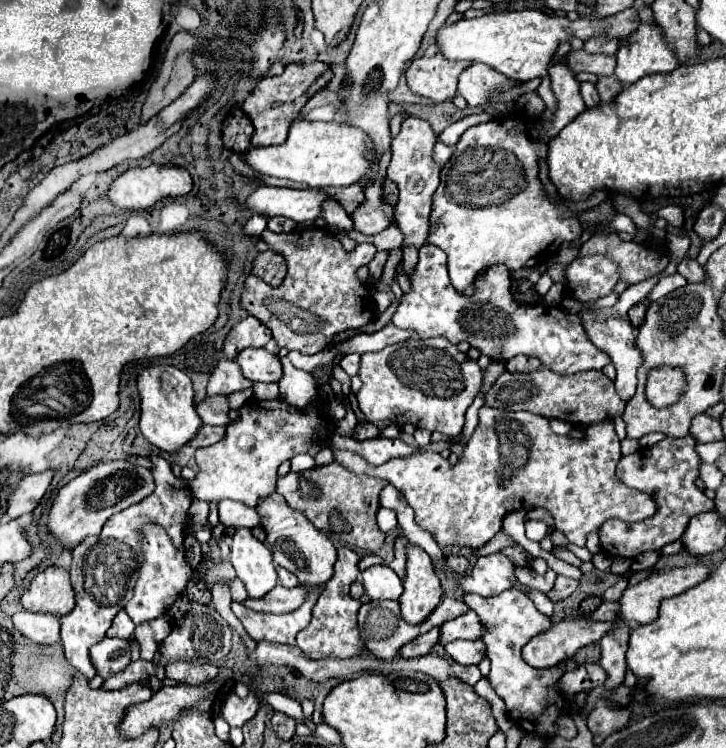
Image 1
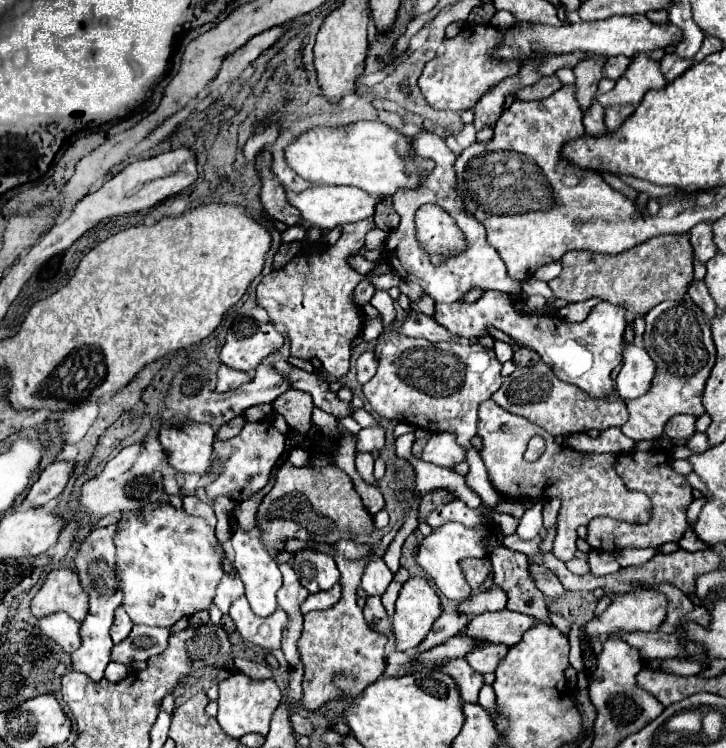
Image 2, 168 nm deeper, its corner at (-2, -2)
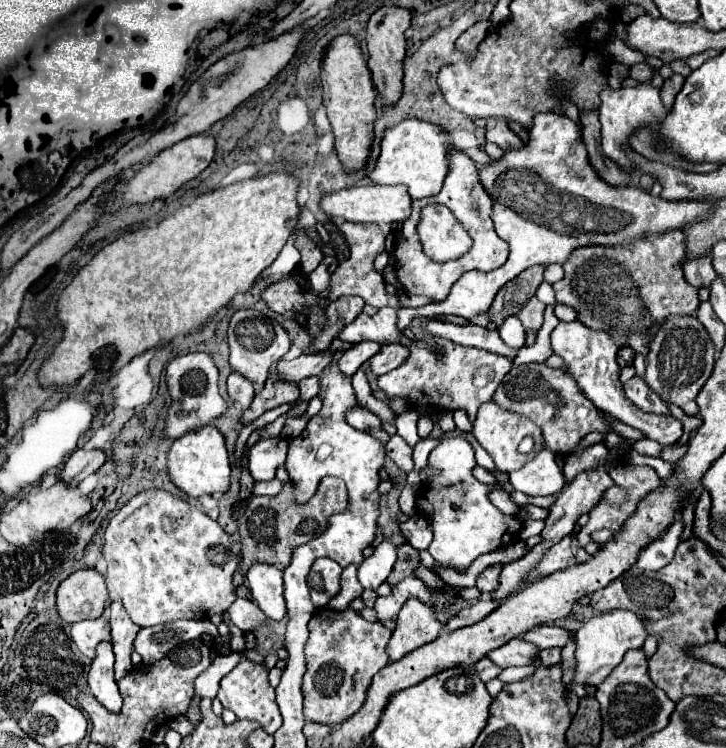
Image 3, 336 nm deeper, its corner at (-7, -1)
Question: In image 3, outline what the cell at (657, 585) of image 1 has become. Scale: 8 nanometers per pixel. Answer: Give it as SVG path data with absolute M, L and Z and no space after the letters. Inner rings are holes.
M611 609L607 613L599 613L591 617L587 623L581 625L579 633L575 631L575 637L579 635L575 659L577 659L577 671L573 677L573 683L581 685L599 685L605 675L611 673L611 669L621 663L623 655L629 649L641 649L649 631L645 629L643 619L639 619L633 611L625 609Z

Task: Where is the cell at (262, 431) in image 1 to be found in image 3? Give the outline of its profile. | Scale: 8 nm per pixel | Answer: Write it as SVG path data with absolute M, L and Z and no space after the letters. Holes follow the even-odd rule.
M273 437L255 443L249 449L249 473L255 481L271 481L275 479L277 467L287 459L287 439Z

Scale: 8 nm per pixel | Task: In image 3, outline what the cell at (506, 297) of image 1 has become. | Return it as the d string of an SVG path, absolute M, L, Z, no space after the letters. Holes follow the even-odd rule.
M579 321L575 323L559 323L553 329L551 335L551 349L565 361L565 371L571 375L581 393L601 411L607 415L619 419L621 423L627 423L639 431L643 431L649 439L661 443L661 445L673 445L683 435L683 425L679 419L669 415L655 415L639 411L623 393L623 383L619 381L619 363L617 363L617 343L615 337L609 335L603 329L591 329Z

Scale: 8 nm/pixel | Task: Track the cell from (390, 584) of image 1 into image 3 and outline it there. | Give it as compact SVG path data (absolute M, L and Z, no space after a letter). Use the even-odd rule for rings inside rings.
M383 541L381 545L375 547L373 555L367 557L361 565L359 565L359 583L365 589L377 591L379 585L389 577L389 573L393 571L393 563L397 559L397 549L395 545L391 545L389 541Z

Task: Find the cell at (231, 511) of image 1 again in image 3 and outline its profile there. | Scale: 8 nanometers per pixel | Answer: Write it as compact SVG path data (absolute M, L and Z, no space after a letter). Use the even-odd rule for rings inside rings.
M323 607L313 613L309 621L309 643L305 645L309 671L303 683L303 713L307 721L339 725L361 709L373 675L389 663L385 649L391 633L381 621L369 623L355 609L333 611Z

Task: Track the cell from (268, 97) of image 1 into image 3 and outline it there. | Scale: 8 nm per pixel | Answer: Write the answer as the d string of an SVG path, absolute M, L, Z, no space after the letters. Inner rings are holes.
M295 231L295 247L301 253L301 261L299 261L301 269L305 273L311 273L313 269L317 269L317 265L323 259L323 253L317 249L315 241L305 231Z

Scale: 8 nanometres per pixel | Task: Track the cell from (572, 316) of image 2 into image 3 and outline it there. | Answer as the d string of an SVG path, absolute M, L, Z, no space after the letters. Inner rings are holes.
M557 305L555 315L559 321L577 321L577 311L569 305Z

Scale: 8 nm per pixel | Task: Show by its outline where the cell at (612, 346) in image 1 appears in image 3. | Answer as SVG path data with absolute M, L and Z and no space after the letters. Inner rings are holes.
M635 375L625 383L625 395L629 401L633 401L639 409L647 413L669 413L669 407L659 399L655 391L651 391L645 377L641 375Z

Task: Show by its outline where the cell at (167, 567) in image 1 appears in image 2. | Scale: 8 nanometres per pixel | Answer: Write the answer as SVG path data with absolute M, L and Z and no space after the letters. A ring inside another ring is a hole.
M158 502L148 508L124 512L114 534L114 544L120 590L124 592L122 606L134 624L174 626L180 618L190 618L200 610L210 610L216 586L224 576L224 550L216 540L214 528L210 528L204 518L190 516L182 508L174 508L170 502Z

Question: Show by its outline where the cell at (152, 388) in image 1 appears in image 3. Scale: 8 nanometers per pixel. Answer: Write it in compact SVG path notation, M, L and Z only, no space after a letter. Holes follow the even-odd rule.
M209 425L209 429L199 429L195 435L183 435L181 439L175 439L169 451L167 471L171 475L171 481L189 495L225 493L229 489L231 465L229 465L225 439L219 433L219 429Z

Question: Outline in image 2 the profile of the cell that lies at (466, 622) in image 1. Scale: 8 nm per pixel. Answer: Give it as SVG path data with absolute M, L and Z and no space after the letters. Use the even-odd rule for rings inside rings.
M500 610L500 612L484 612L474 616L468 626L462 630L472 638L482 638L494 644L518 644L524 636L524 632L536 624L532 616L512 612L512 610Z

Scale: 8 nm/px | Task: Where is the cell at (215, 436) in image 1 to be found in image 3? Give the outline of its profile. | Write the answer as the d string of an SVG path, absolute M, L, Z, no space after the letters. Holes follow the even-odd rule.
M271 373L269 379L265 381L265 387L259 393L255 393L251 407L247 411L243 411L239 421L245 427L245 425L253 423L257 417L261 417L265 411L275 409L275 407L285 405L285 403L293 403L297 397L299 397L299 387L297 385L283 383L283 381L277 379L275 373Z

